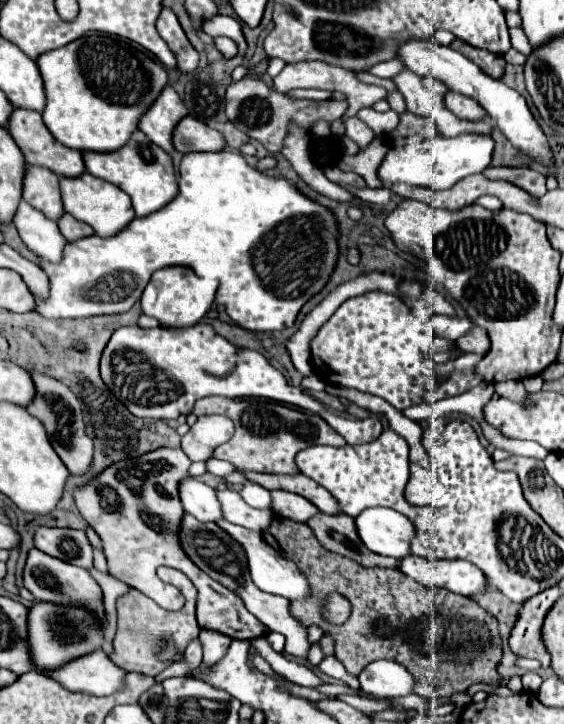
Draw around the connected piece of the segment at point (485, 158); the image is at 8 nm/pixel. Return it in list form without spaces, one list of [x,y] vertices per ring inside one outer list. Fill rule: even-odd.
[[[462,132],[454,138],[436,136],[432,140],[424,140],[415,146],[411,143],[408,146],[402,146],[400,154],[396,148],[392,148],[384,156],[378,168],[378,176],[384,186],[394,182],[404,182],[412,186],[428,186],[432,190],[446,190],[470,174],[484,172],[492,162],[492,154],[494,154],[494,138],[488,134]]]

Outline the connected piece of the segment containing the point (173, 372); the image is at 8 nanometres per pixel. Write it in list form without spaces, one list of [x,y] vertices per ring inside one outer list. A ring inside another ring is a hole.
[[[196,324],[190,328],[140,328],[122,326],[118,328],[104,348],[100,360],[100,372],[110,392],[140,418],[178,418],[192,412],[196,400],[204,396],[226,396],[226,398],[270,398],[284,404],[310,410],[322,416],[348,444],[364,444],[374,440],[382,432],[378,416],[366,420],[348,420],[332,414],[318,400],[294,388],[286,378],[270,366],[270,362],[250,348],[238,348],[226,338],[218,336],[212,326]]]

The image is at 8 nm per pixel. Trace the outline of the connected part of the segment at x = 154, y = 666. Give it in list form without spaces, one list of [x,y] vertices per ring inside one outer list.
[[[164,566],[158,568],[158,578],[162,582],[168,582],[168,584],[176,586],[184,594],[186,604],[180,612],[166,612],[154,600],[150,600],[148,596],[144,596],[142,592],[134,590],[134,588],[130,588],[124,596],[118,598],[116,610],[118,610],[120,620],[118,620],[116,638],[112,642],[114,650],[108,654],[108,658],[118,668],[122,668],[124,672],[140,672],[140,674],[146,674],[146,676],[156,676],[166,666],[170,666],[170,664],[164,664],[156,658],[156,654],[158,654],[160,646],[166,642],[166,638],[172,638],[174,644],[180,650],[184,650],[188,646],[188,642],[198,638],[198,634],[200,634],[201,628],[196,624],[196,614],[194,614],[194,606],[196,606],[196,588],[194,588],[194,584],[182,572],[176,572],[174,568],[164,568]]]

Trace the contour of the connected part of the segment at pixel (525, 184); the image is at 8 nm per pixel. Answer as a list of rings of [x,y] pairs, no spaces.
[[[490,166],[486,172],[484,172],[486,178],[492,178],[492,180],[508,180],[510,184],[526,190],[530,196],[544,196],[546,192],[546,178],[534,170],[534,168],[496,168],[496,166]]]

